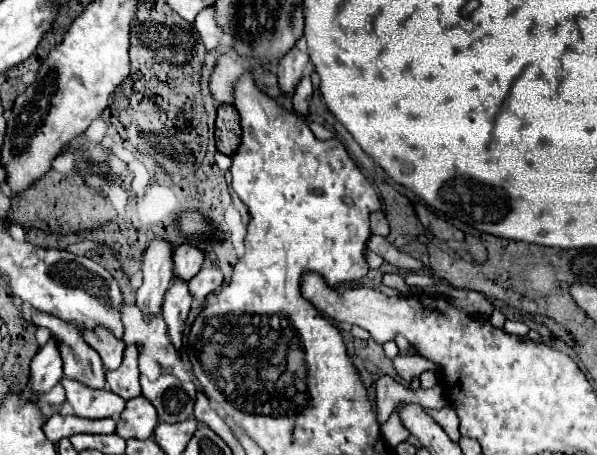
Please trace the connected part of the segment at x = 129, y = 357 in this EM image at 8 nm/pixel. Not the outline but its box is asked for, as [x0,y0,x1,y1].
[106,344,140,400]

